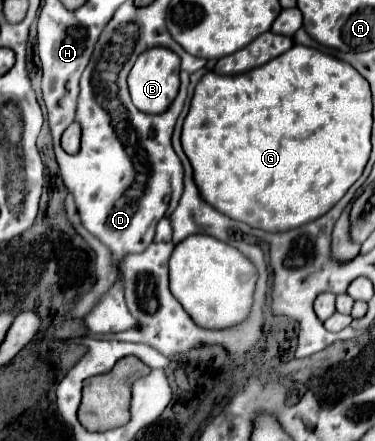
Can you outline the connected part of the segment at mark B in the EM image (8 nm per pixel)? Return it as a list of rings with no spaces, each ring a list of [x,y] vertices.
[[[164,47],[146,49],[136,59],[136,63],[128,75],[128,87],[130,87],[134,105],[144,113],[152,113],[152,115],[164,113],[178,93],[178,85],[180,85],[178,73],[180,73],[180,57],[174,51],[164,49]]]

